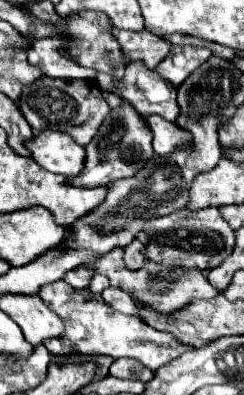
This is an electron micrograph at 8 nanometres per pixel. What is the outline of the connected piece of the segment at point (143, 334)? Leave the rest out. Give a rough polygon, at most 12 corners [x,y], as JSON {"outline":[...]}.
{"outline":[[38,291],[66,331],[52,355],[132,357],[156,371],[190,347],[124,315],[100,293]]}

